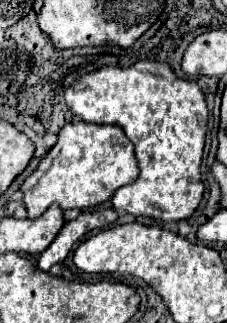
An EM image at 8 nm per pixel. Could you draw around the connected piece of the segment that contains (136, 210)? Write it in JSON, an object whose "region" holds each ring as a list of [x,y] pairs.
{"region":[[[140,60],[128,68],[104,66],[76,80],[66,90],[66,104],[72,110],[72,114],[84,122],[118,124],[136,146],[140,180],[116,190],[112,198],[116,210],[126,210],[134,216],[150,216],[162,222],[178,222],[194,214],[204,196],[200,164],[204,152],[204,138],[208,130],[206,98],[196,80],[182,80],[172,72],[170,64],[156,60]]]}

